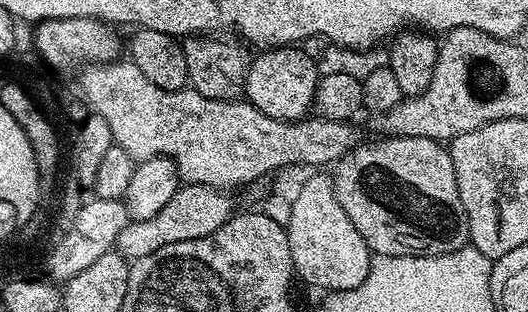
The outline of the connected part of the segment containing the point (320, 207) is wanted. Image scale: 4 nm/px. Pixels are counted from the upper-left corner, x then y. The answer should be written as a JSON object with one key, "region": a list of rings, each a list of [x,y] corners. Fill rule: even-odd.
{"region":[[[324,172],[310,176],[293,195],[290,222],[285,227],[295,275],[310,286],[324,289],[324,292],[355,289],[370,273],[372,253],[340,206],[333,179]]]}

